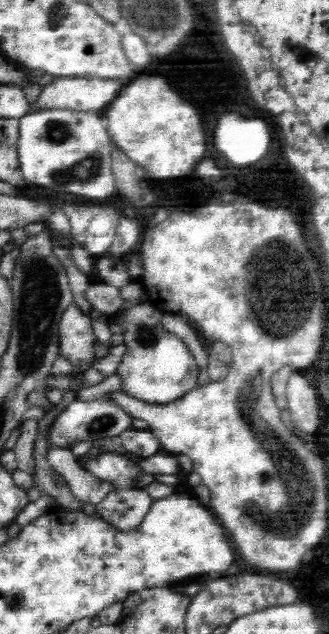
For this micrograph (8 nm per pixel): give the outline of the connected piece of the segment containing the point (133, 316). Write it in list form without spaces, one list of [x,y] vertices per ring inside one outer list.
[[[149,301],[132,305],[122,312],[117,313],[117,321],[124,328],[124,348],[122,359],[117,367],[117,374],[122,380],[122,392],[128,396],[141,400],[146,404],[168,404],[184,394],[195,389],[197,384],[199,366],[195,358],[183,343],[183,340],[175,334],[169,333],[162,324],[164,312],[160,311]]]

